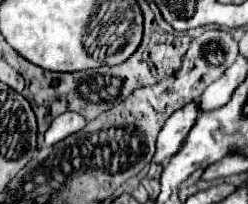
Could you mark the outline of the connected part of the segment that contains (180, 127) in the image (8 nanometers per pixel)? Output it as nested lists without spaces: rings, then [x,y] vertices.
[[[191,100],[191,102],[185,104],[183,108],[175,110],[175,116],[169,116],[169,120],[165,122],[165,126],[163,126],[163,130],[159,132],[159,138],[157,138],[155,162],[163,164],[163,162],[167,162],[175,152],[179,152],[179,148],[181,148],[183,140],[187,138],[191,126],[195,124],[199,112],[201,112],[199,100]]]

